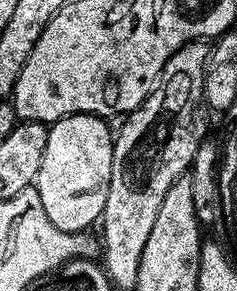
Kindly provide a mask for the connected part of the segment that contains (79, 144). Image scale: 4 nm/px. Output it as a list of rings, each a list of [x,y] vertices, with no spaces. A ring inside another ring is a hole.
[[[80,114],[57,120],[47,130],[45,154],[41,158],[41,170],[33,187],[41,194],[41,206],[49,214],[49,222],[57,230],[66,232],[87,232],[90,224],[102,217],[105,198],[109,198],[109,182],[113,170],[113,132],[107,129],[108,121],[98,116]]]

